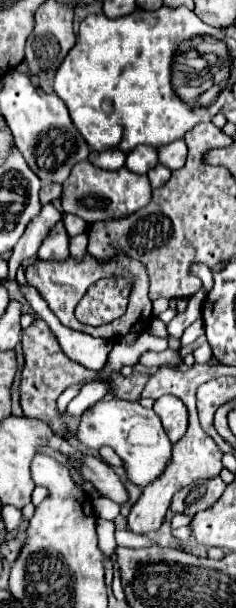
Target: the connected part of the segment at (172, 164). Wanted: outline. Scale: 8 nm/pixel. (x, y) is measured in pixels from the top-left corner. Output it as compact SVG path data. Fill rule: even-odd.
M176 140L176 142L170 142L170 144L158 148L160 164L168 166L170 170L182 168L186 162L186 156L188 156L188 148L186 148L184 140Z

